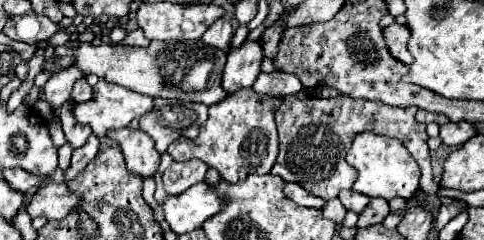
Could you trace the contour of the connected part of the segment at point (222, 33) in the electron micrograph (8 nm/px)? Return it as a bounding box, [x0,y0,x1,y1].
[201,20,233,52]

